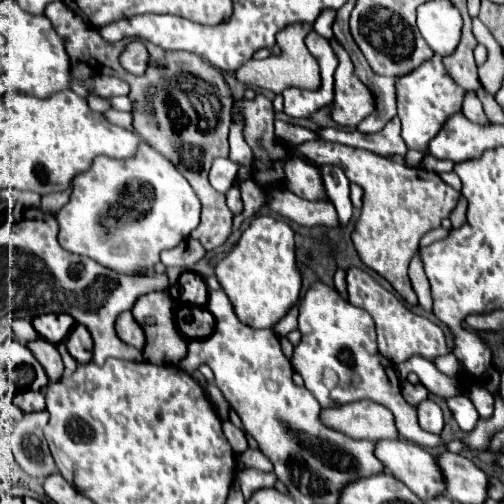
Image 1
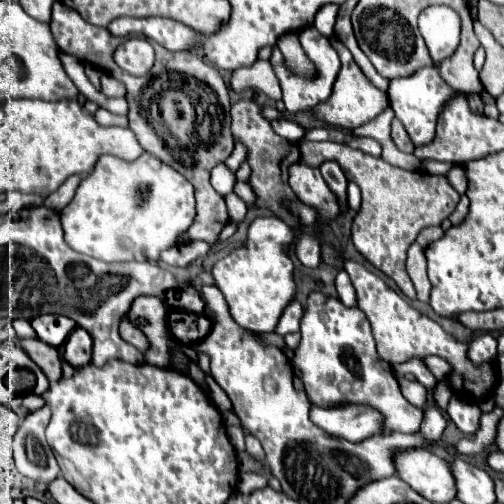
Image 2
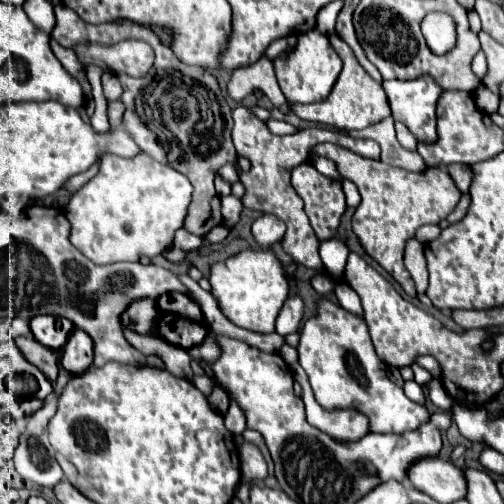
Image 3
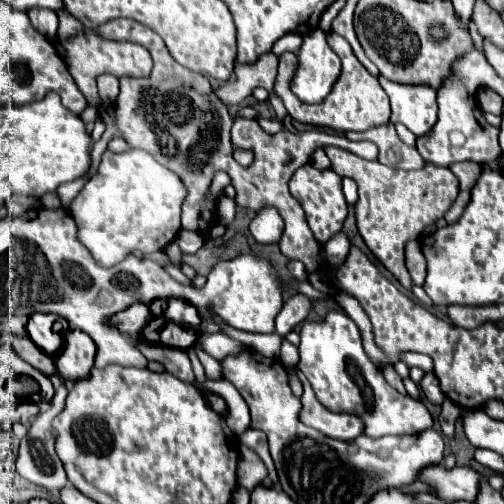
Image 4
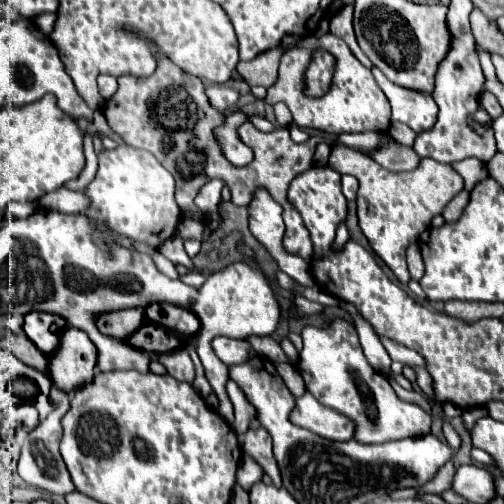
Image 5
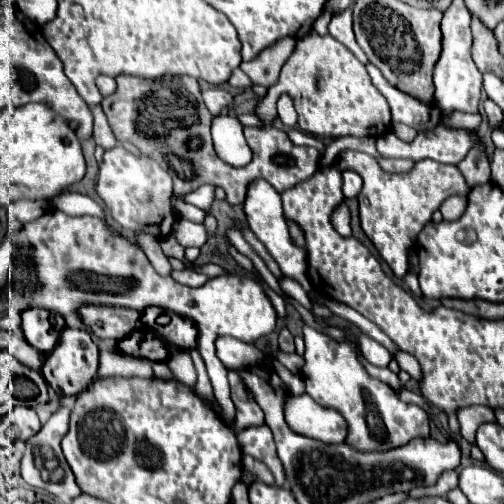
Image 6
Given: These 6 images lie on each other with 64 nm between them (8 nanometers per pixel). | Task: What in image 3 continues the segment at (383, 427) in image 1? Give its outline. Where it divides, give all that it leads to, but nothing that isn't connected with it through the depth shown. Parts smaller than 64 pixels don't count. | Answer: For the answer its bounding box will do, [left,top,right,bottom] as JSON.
[292,364,368,442]

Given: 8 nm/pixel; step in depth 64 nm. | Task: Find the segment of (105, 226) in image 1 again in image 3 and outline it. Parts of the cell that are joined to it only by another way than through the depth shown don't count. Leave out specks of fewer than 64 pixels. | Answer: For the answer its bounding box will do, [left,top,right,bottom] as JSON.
[64,152,192,264]

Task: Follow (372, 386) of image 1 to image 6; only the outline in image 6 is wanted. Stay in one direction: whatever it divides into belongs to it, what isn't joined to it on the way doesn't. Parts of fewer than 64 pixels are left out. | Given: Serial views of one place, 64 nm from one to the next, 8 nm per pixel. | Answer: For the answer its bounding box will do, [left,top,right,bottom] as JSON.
[302,326,430,452]

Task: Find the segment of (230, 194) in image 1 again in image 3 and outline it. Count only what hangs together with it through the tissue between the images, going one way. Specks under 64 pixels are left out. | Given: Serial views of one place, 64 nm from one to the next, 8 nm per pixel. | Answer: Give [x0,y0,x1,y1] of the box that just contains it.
[222,196,242,228]

